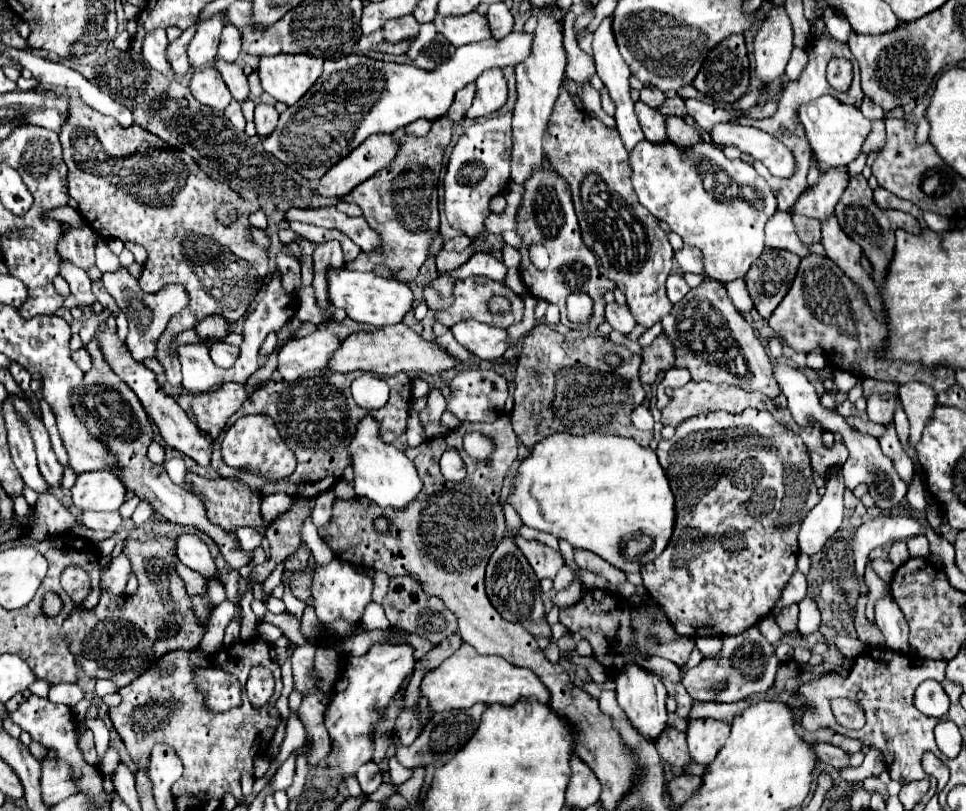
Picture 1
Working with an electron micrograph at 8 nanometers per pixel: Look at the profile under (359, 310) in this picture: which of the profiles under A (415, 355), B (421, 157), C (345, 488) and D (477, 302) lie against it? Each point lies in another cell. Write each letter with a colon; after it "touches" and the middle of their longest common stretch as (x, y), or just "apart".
A: touches (380, 327)
B: touches (356, 270)
C: apart
D: apart

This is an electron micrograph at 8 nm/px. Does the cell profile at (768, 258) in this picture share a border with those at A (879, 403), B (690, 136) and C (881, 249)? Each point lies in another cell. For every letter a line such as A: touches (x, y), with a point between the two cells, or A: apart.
A: apart
B: apart
C: apart

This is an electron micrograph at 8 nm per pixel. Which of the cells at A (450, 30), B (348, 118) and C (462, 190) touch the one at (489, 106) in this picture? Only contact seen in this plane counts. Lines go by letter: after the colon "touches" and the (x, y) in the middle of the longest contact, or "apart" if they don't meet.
A: apart
B: touches (486, 70)
C: touches (484, 116)

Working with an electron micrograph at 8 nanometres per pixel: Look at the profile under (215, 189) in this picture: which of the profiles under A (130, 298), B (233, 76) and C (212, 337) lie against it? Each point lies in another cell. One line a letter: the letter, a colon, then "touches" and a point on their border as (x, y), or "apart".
A: touches (165, 285)
B: apart
C: touches (218, 315)

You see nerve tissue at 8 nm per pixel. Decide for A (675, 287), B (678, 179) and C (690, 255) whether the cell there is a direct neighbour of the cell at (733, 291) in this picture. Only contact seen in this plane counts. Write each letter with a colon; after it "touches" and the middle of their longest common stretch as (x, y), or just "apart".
A: apart
B: touches (733, 279)
C: apart

